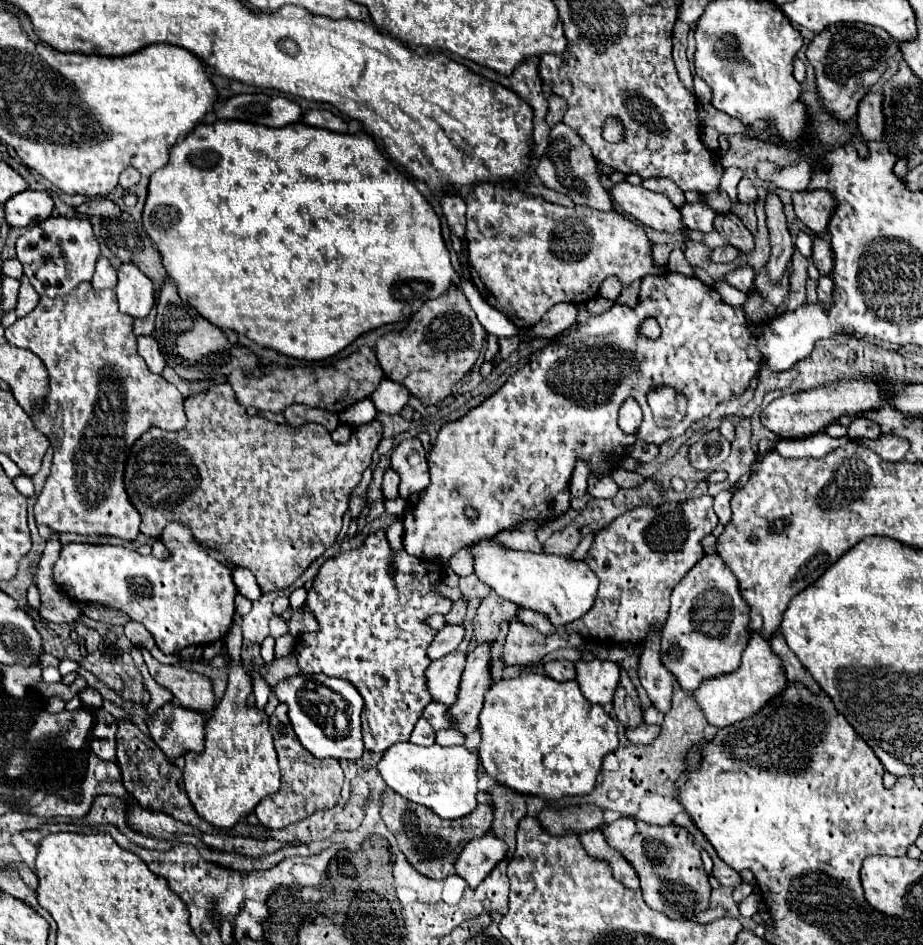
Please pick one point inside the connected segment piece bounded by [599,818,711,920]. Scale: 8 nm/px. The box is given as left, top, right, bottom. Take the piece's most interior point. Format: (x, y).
(668, 864)

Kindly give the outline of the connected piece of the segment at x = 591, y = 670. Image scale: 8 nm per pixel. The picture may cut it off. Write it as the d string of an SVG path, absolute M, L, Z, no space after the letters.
M577 660L575 670L575 680L589 702L605 706L613 700L615 686L619 684L619 664L607 660Z

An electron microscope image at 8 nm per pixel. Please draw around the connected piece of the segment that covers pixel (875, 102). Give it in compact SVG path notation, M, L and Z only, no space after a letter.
M867 94L863 104L859 104L859 132L865 140L881 140L885 136L885 114L883 114L883 96Z

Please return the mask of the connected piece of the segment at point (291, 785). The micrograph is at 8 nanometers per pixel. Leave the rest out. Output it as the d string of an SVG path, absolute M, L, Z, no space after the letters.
M279 704L277 710L271 714L271 732L273 732L275 750L279 756L281 788L275 796L261 800L259 806L255 808L255 816L259 818L259 822L267 828L285 828L319 810L333 808L339 800L341 786L343 786L343 770L339 766L339 760L335 760L335 758L319 760L299 744L293 728L287 720L285 704Z

